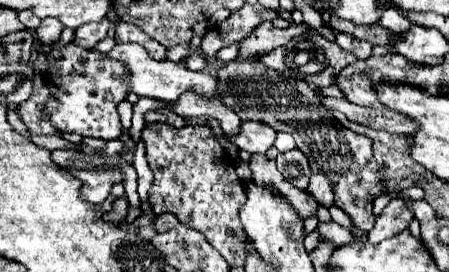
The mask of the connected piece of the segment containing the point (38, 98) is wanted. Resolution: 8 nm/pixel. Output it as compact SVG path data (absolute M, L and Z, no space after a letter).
M35 70L35 74L33 74L35 92L31 94L29 100L25 100L23 104L17 106L17 114L25 122L25 126L29 128L31 134L53 136L53 134L59 134L59 132L55 132L55 128L51 128L51 120L47 120L47 114L43 112L43 104L47 102L47 90L43 86L45 86L45 80L43 80L41 72Z

